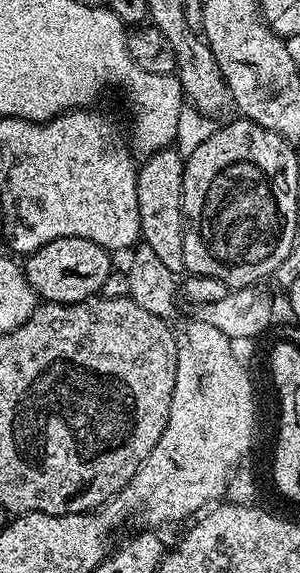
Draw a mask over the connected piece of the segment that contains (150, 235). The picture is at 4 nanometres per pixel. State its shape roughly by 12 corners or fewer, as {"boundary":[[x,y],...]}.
{"boundary":[[177,150],[138,170],[141,242],[186,271],[184,169]]}

